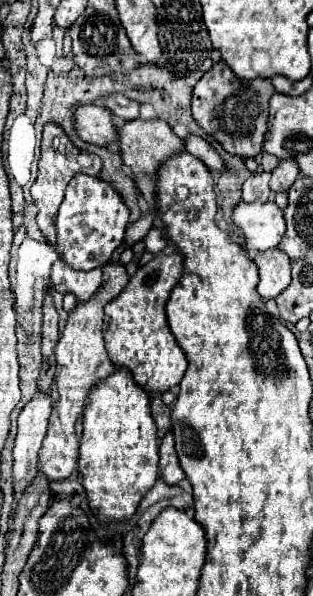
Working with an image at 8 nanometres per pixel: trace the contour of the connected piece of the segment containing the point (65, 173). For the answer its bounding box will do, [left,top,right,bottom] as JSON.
[32,123,102,245]

